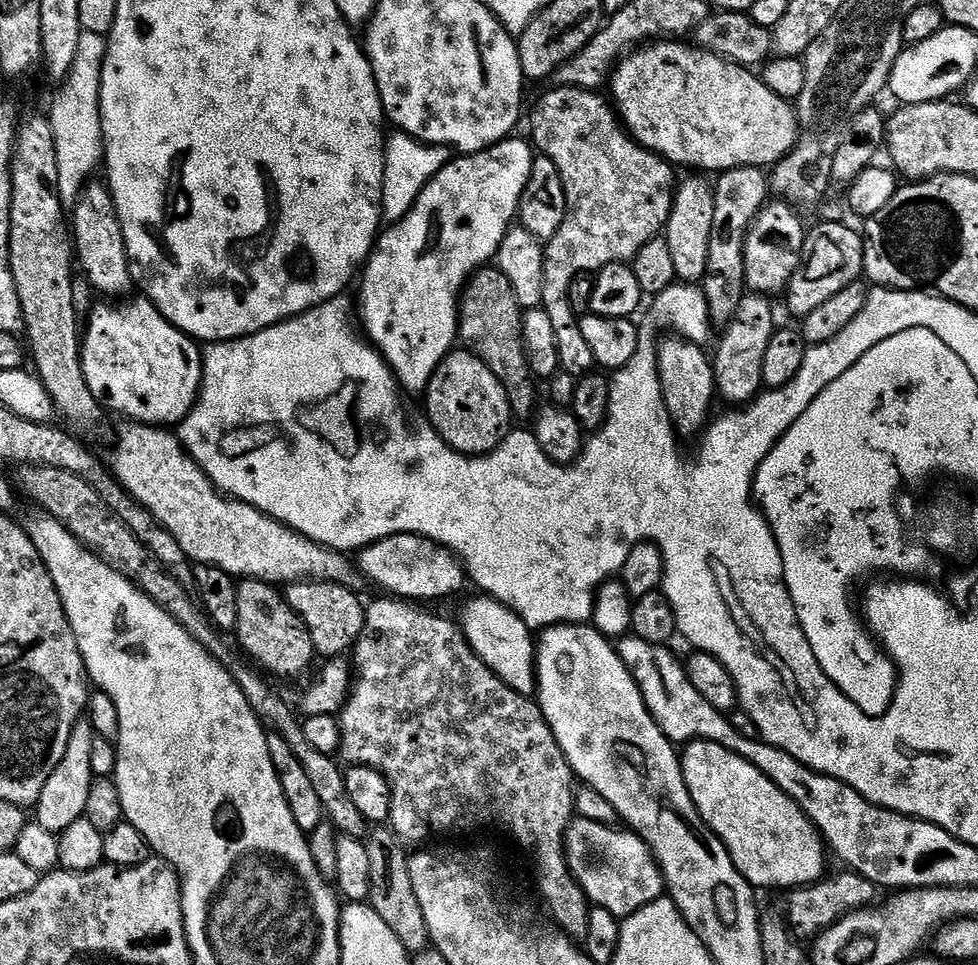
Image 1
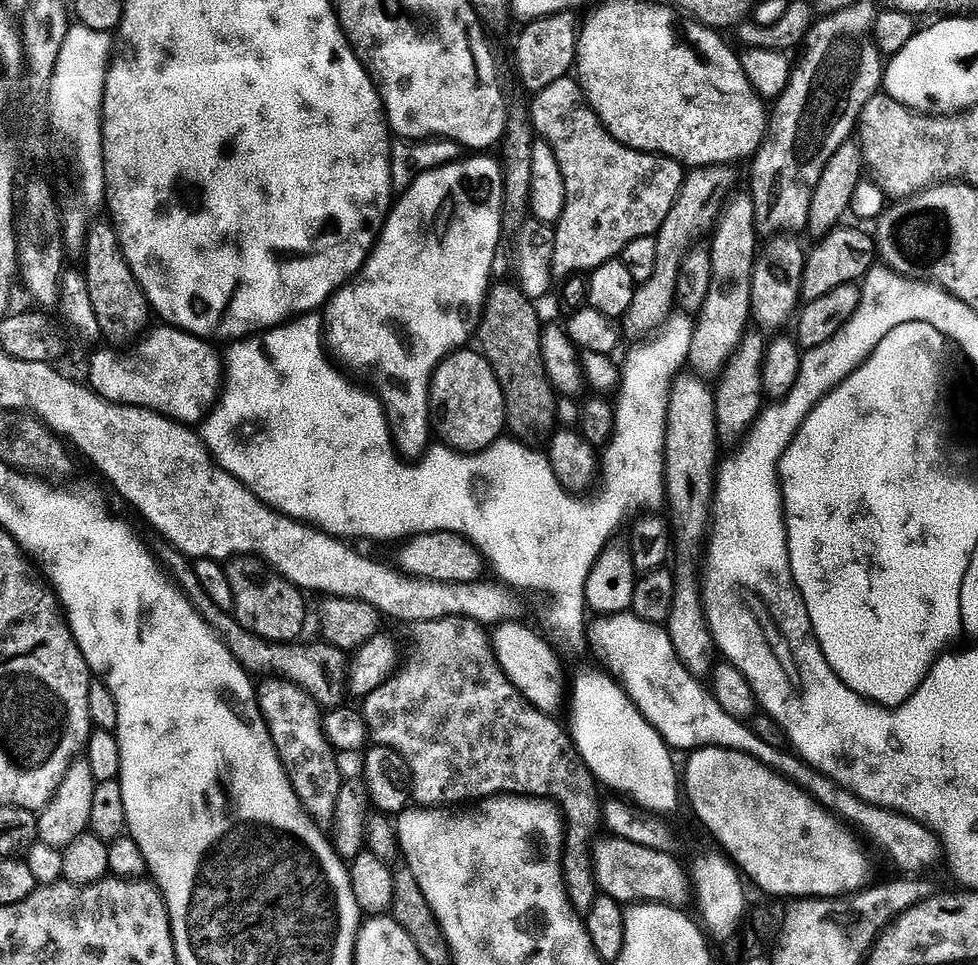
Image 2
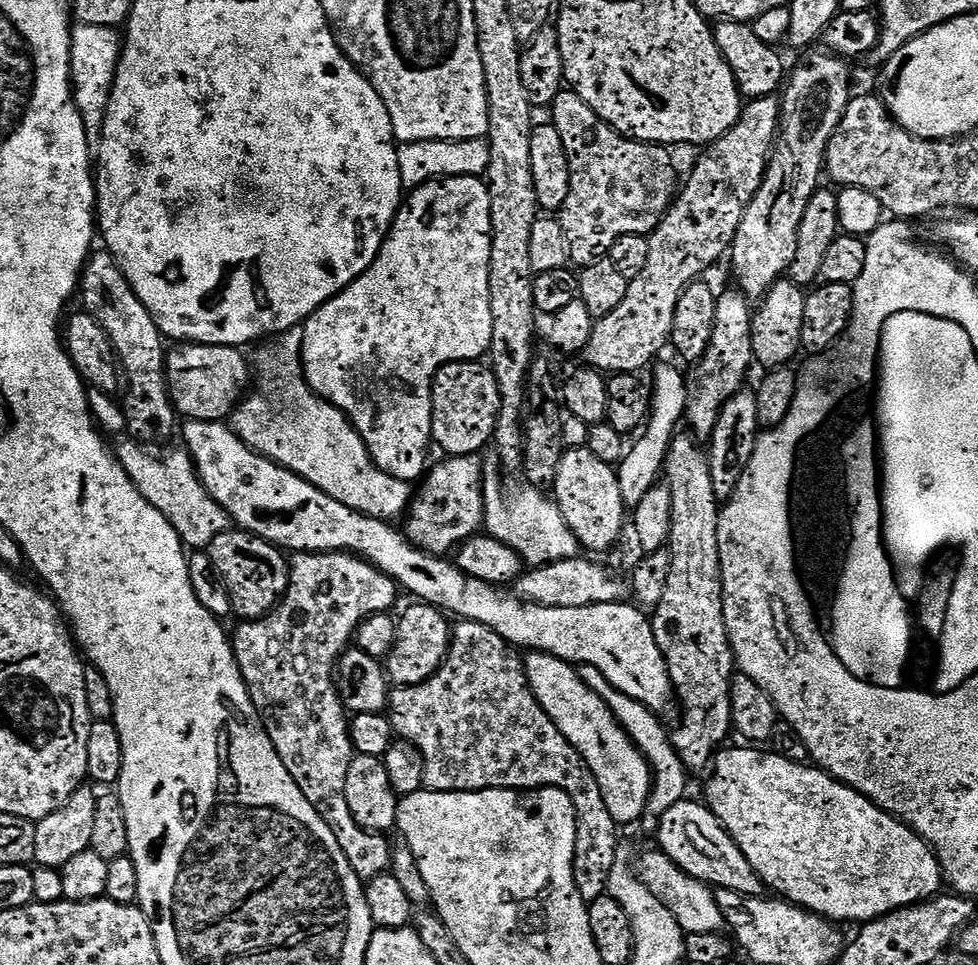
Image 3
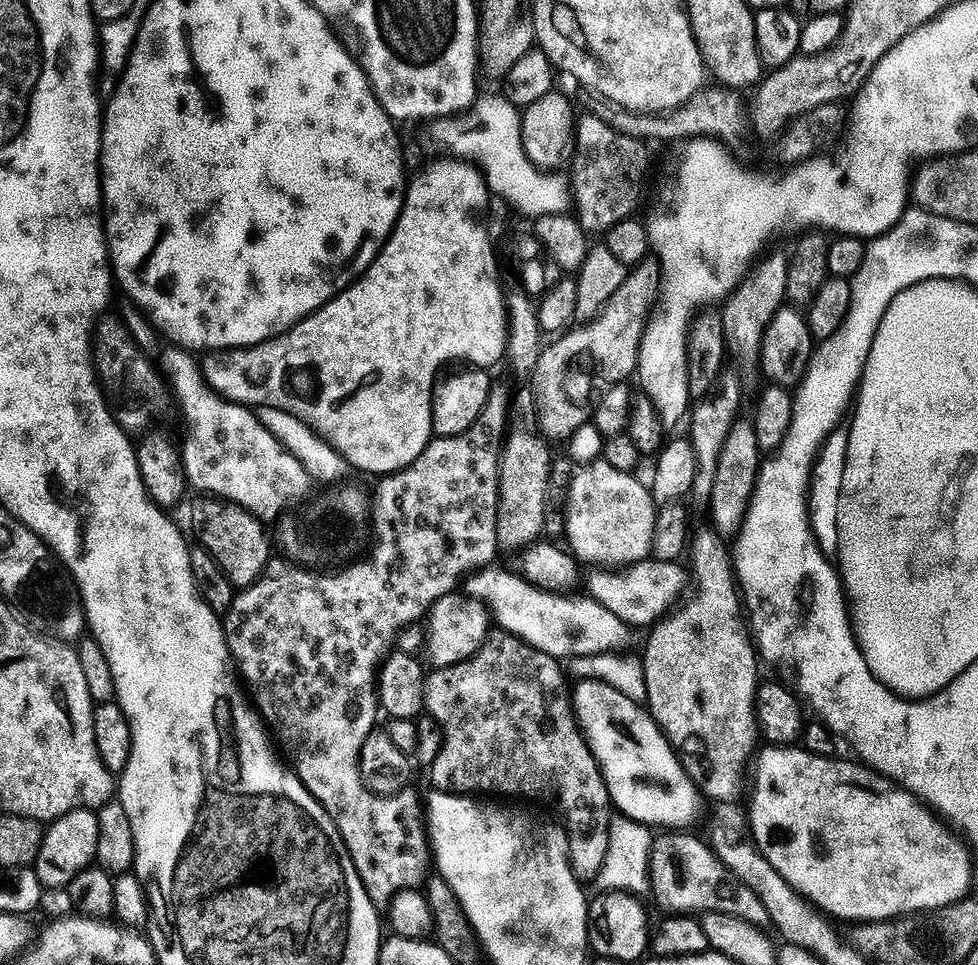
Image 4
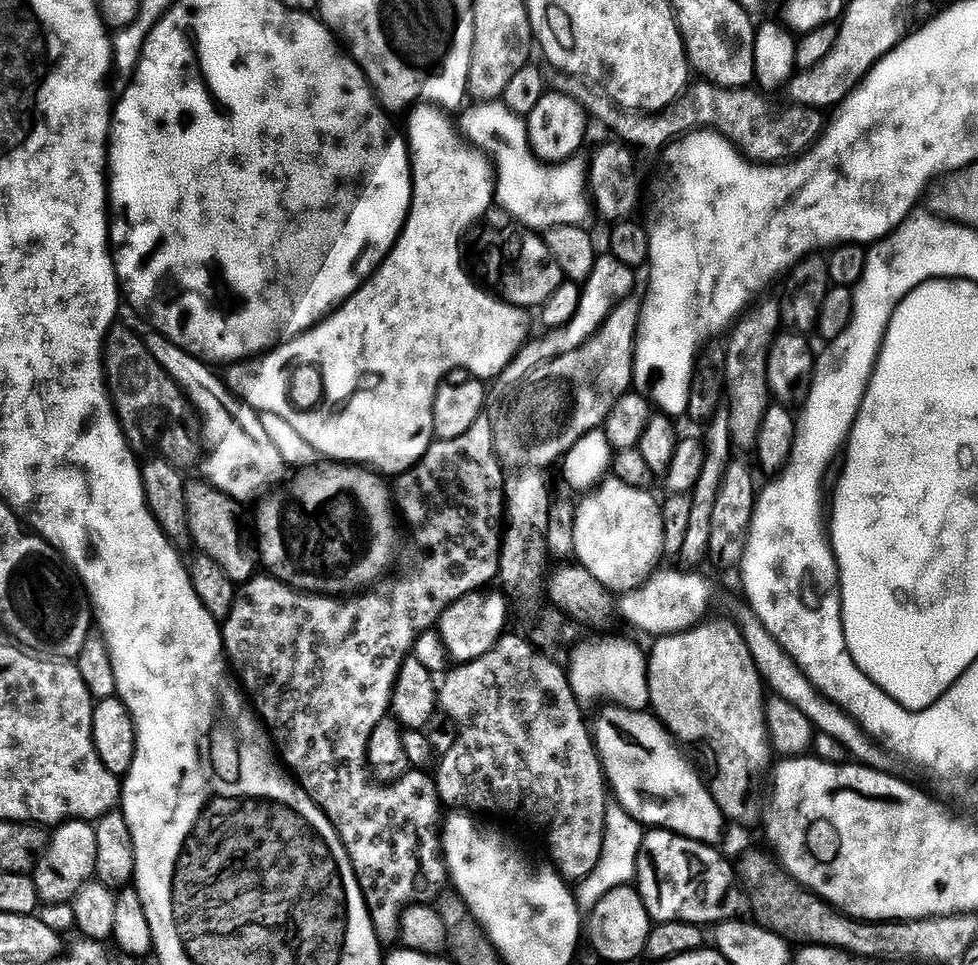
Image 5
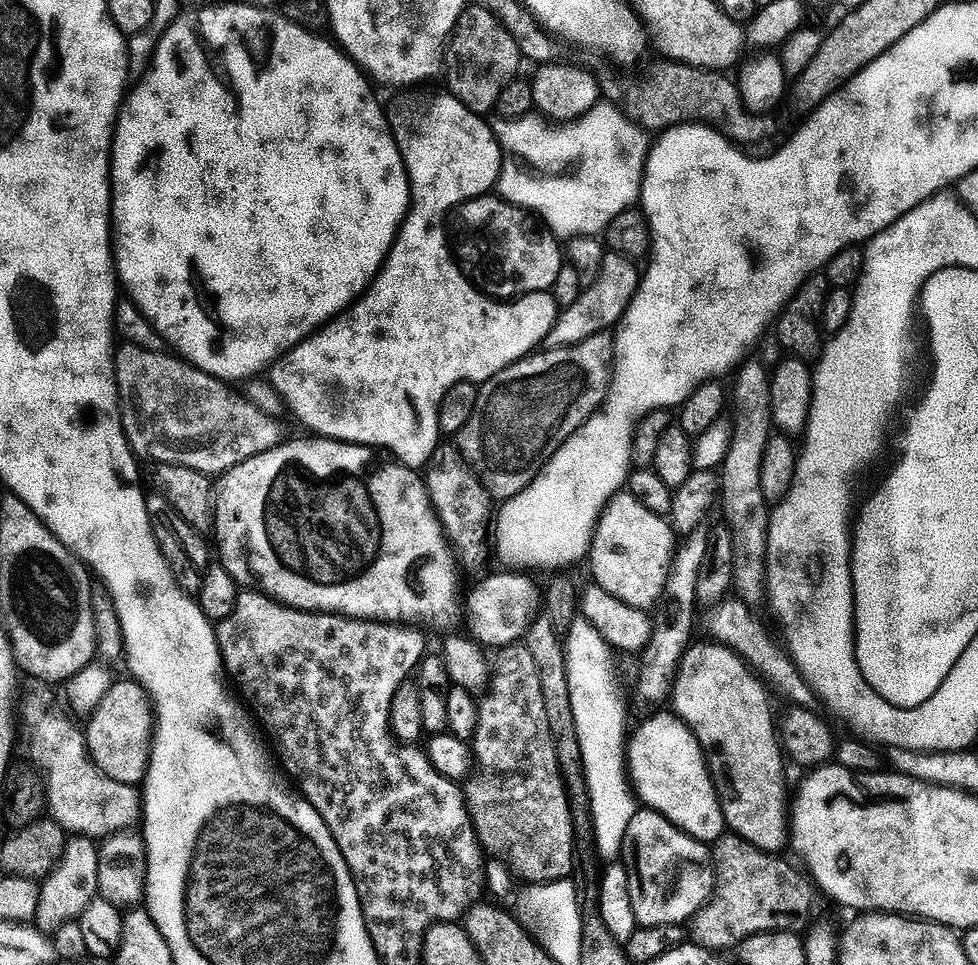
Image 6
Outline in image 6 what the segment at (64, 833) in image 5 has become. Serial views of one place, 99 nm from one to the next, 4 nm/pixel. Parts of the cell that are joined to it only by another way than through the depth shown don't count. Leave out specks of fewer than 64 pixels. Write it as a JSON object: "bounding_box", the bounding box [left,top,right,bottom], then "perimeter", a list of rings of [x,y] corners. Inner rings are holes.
{"bounding_box":[34,834,100,934],"perimeter":[[[79,834],[73,835],[64,848],[62,858],[58,866],[40,884],[40,901],[38,902],[38,914],[34,924],[41,931],[55,934],[63,924],[79,921],[80,916],[90,906],[92,900],[97,899],[100,887],[98,886],[98,854],[100,849],[95,839]]]}

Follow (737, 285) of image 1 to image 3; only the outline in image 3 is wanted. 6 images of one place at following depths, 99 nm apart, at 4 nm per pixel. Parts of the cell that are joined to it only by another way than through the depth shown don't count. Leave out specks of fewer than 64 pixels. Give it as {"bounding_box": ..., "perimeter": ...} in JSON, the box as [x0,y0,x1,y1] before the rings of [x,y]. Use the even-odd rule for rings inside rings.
{"bounding_box":[684,288,755,442],"perimeter":[[[733,288],[724,293],[721,291],[716,302],[716,320],[711,342],[703,358],[687,371],[685,377],[687,400],[684,403],[684,418],[686,422],[690,422],[691,433],[702,442],[711,439],[721,408],[743,389],[748,370],[750,366],[753,367],[755,361],[752,340],[753,313],[748,298]]]}

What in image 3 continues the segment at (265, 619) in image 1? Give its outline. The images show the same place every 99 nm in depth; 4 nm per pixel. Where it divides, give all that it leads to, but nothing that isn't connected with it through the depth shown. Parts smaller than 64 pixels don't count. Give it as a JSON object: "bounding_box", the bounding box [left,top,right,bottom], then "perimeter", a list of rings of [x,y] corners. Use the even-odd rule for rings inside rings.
{"bounding_box":[206,530,289,621],"perimeter":[[[229,530],[218,534],[218,538],[208,544],[206,551],[220,583],[228,589],[233,613],[237,617],[240,615],[241,621],[267,616],[288,589],[289,557],[275,544],[255,536],[253,532]]]}

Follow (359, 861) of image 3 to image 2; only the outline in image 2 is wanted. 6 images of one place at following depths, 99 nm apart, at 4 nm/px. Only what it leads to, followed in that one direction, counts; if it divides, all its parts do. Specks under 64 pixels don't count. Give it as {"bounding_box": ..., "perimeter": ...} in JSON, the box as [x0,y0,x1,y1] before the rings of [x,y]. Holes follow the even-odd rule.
{"bounding_box":[258,678,342,826],"perimeter":[[[264,678],[258,684],[258,699],[260,701],[260,713],[264,715],[266,726],[270,730],[270,738],[280,755],[282,766],[292,783],[292,789],[296,791],[296,796],[300,800],[300,805],[309,816],[321,826],[328,826],[336,819],[336,803],[342,783],[340,776],[340,764],[338,753],[333,748],[331,742],[326,738],[324,733],[324,717],[320,705],[306,694],[306,690],[291,681],[281,678]]]}

